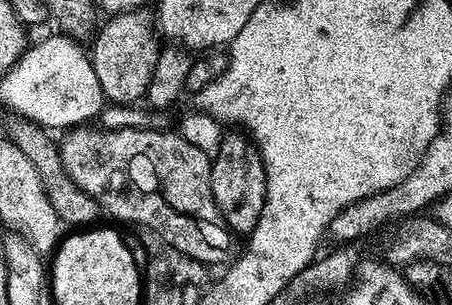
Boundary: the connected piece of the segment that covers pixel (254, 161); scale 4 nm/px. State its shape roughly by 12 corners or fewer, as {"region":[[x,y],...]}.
{"region":[[223,132],[210,197],[235,234],[264,211],[266,164],[245,132]]}

